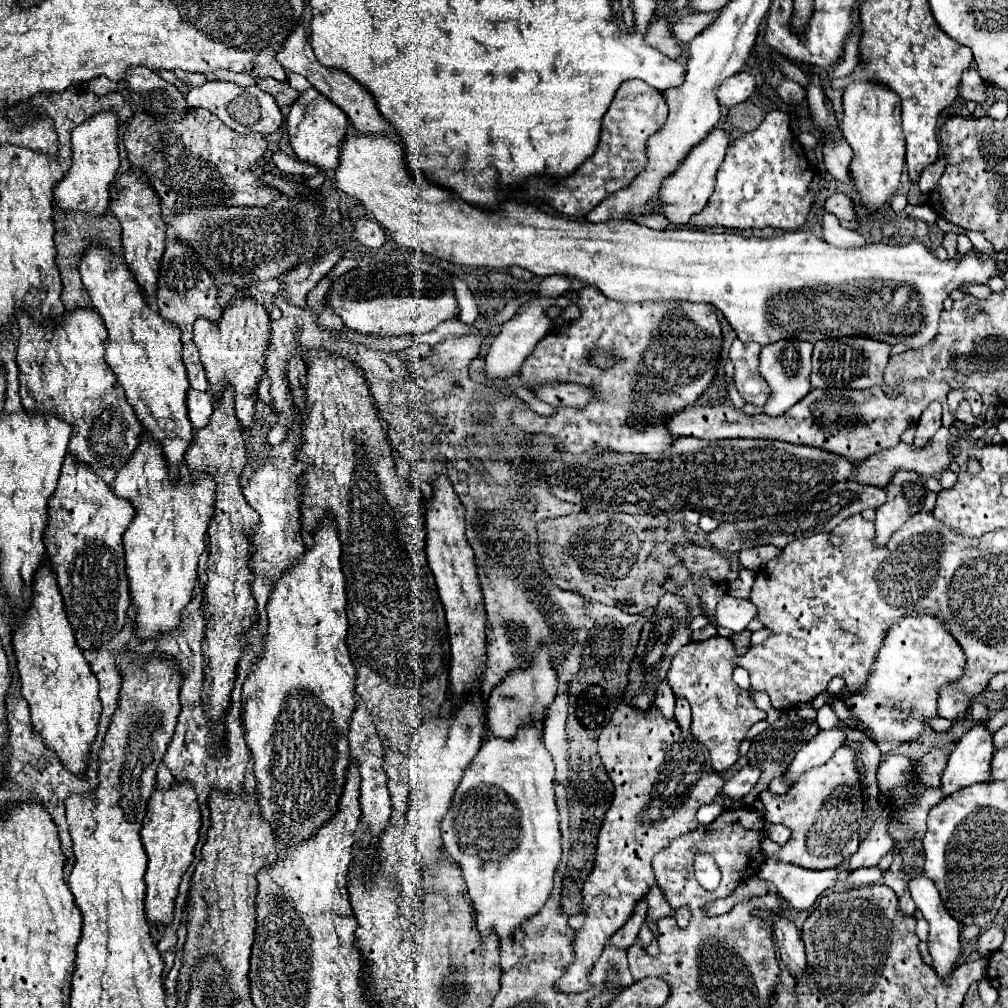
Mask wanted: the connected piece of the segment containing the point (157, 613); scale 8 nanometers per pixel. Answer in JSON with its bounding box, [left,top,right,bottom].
[114,436,214,644]

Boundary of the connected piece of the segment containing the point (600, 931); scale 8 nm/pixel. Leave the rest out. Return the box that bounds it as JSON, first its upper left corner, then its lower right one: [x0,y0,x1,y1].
[558,704,724,992]

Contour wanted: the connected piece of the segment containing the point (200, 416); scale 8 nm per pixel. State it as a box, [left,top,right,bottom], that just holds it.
[188,390,214,430]

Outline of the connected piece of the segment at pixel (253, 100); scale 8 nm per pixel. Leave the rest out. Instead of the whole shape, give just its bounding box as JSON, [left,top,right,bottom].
[186,80,284,134]

